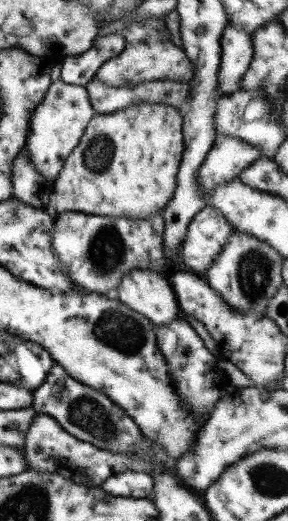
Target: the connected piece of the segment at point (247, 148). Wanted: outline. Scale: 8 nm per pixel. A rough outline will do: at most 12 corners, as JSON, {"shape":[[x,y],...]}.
{"shape":[[216,133],[198,170],[209,199],[232,182],[255,159],[257,147]]}

